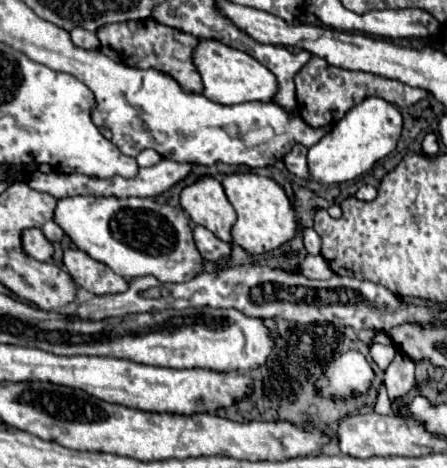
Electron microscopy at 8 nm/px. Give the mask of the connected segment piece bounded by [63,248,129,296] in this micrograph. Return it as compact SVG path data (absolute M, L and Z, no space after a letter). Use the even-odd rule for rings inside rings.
M67 248L63 254L63 264L73 282L89 294L119 294L129 288L129 282L123 276L115 274L111 268L93 260L79 248Z

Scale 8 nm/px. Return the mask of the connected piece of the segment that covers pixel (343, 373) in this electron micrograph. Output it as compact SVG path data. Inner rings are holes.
M347 352L333 360L327 372L319 378L317 388L331 398L349 398L363 394L371 386L375 374L359 352Z

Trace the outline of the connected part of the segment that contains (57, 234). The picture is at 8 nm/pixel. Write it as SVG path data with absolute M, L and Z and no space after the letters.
M49 220L47 224L43 224L41 230L43 230L43 234L47 236L49 242L59 242L59 240L63 238L63 234L65 234L65 232L63 232L63 230L53 222L53 220Z

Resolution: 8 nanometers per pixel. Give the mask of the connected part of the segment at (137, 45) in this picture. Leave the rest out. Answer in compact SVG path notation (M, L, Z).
M153 18L107 24L107 26L101 26L95 34L97 34L101 46L107 46L121 56L123 64L135 66L135 68L155 68L163 74L169 74L185 92L193 92L193 94L203 92L201 76L193 64L193 52L199 44L199 38L185 34L177 28L159 24Z

